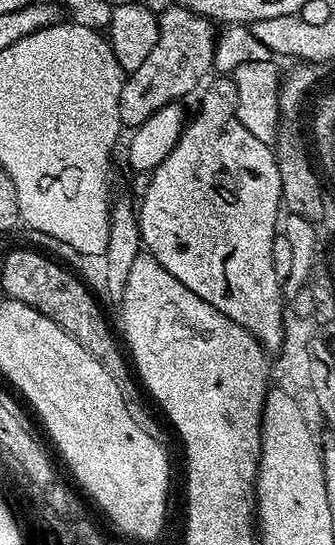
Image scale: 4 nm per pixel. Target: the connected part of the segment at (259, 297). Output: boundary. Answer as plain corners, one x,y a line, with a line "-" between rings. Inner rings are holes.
203,98
202,106
204,106
204,112
198,113
193,120
191,117
185,123
184,133
174,146
174,150
170,150
166,159
157,168
153,168
150,173
152,181
149,182
148,189
144,192
144,201
138,204
140,239
147,255
155,258
166,270
170,270
170,274
174,274
174,278
178,278
178,282
182,282
182,286
186,286
186,290
194,290
194,294
198,294
198,298
210,302
210,306
214,306
214,310
222,310
222,314
226,314
226,318
238,322
238,326
246,329
266,350
272,350
272,348
280,350
284,340
283,310
286,296
282,291
281,280
274,274
274,262
270,259
270,246
274,246
274,238
278,235
278,221
282,216
280,175
278,174
276,154
269,145
258,142
258,138
254,138
254,134
250,134
250,130
246,130
246,126
242,126
242,122
236,115
225,114
224,106
218,102
218,98

